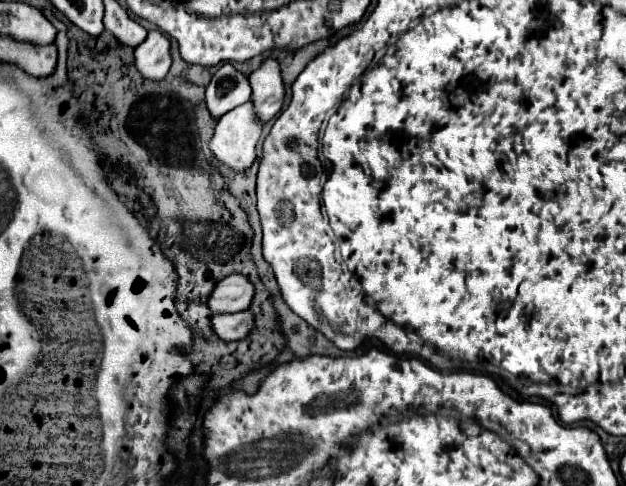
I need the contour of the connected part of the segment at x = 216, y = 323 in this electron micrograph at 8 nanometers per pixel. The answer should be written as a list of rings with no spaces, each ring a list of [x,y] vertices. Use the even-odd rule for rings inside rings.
[[[240,311],[240,313],[226,313],[226,315],[214,315],[212,317],[212,331],[222,341],[238,341],[244,339],[252,329],[252,313]]]

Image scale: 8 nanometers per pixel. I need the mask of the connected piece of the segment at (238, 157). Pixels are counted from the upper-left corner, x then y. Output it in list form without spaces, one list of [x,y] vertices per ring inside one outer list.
[[[244,103],[226,113],[210,139],[210,151],[216,161],[232,171],[246,171],[256,161],[256,143],[262,125],[256,123],[252,103]]]

